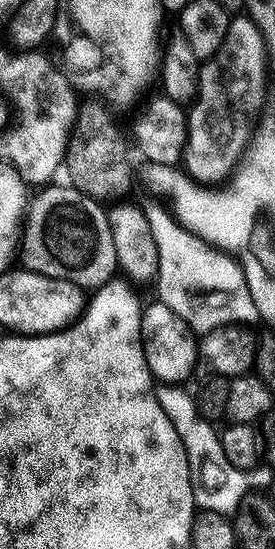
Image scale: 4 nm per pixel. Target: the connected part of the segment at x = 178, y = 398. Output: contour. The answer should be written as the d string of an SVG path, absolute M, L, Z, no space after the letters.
M159 385L155 388L157 401L161 401L161 409L165 409L165 417L173 421L173 429L177 429L177 437L181 437L181 445L185 445L185 457L191 470L191 484L196 508L213 513L230 516L239 508L239 503L247 495L252 494L255 483L251 471L242 471L234 467L225 457L225 449L220 432L215 432L214 422L202 419L195 404L194 394L179 385Z

